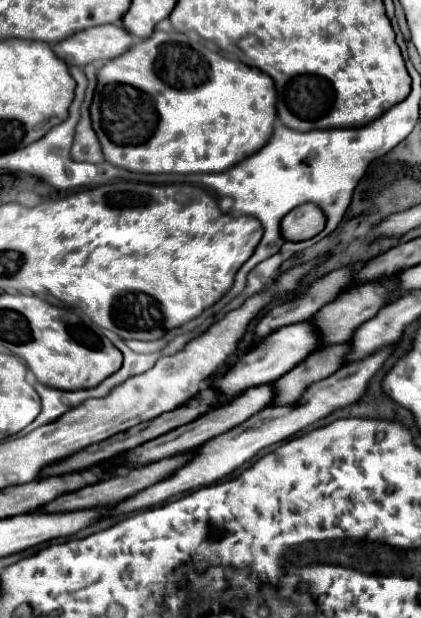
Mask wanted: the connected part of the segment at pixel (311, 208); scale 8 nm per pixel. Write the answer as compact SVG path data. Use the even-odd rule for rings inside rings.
M304 203L292 209L282 219L282 235L286 241L306 241L318 235L326 227L324 211L314 203Z

